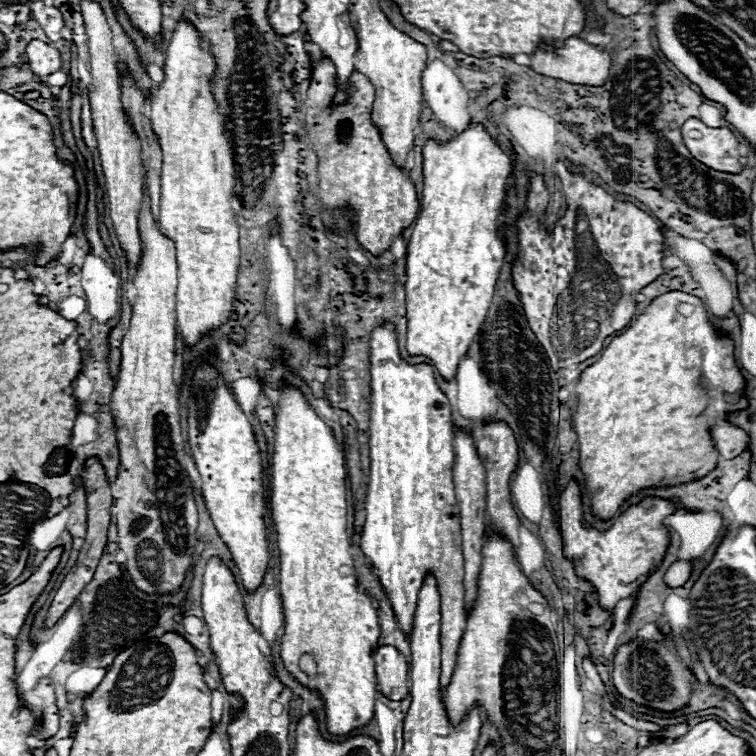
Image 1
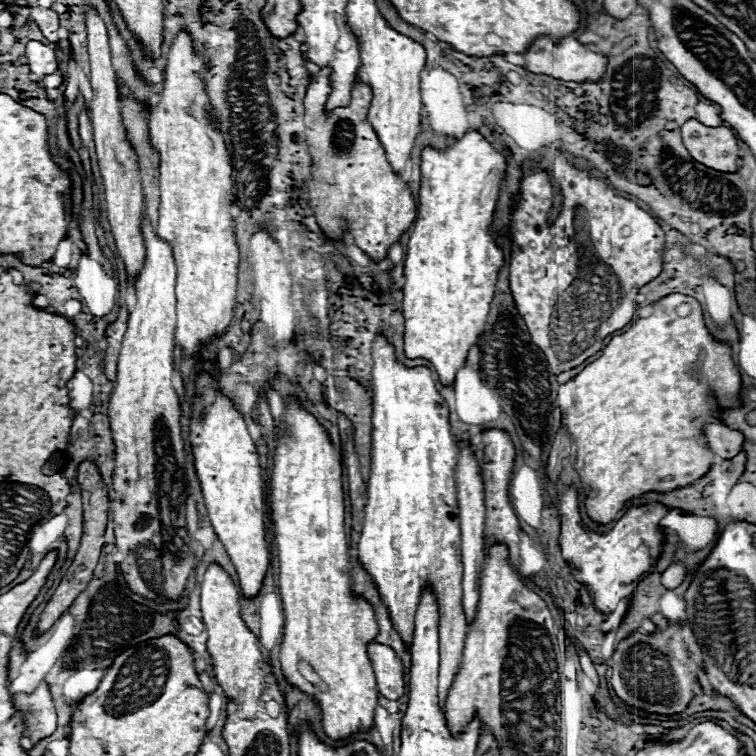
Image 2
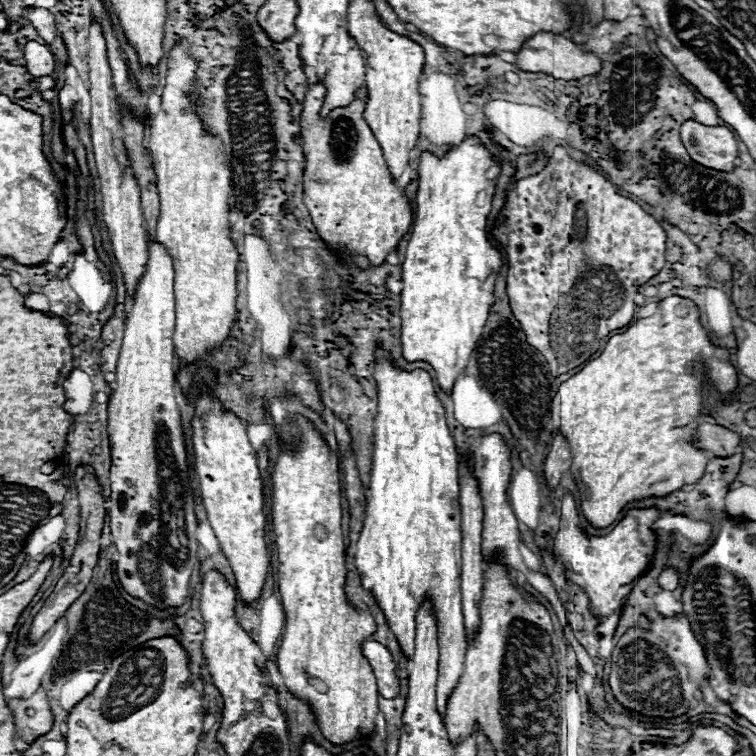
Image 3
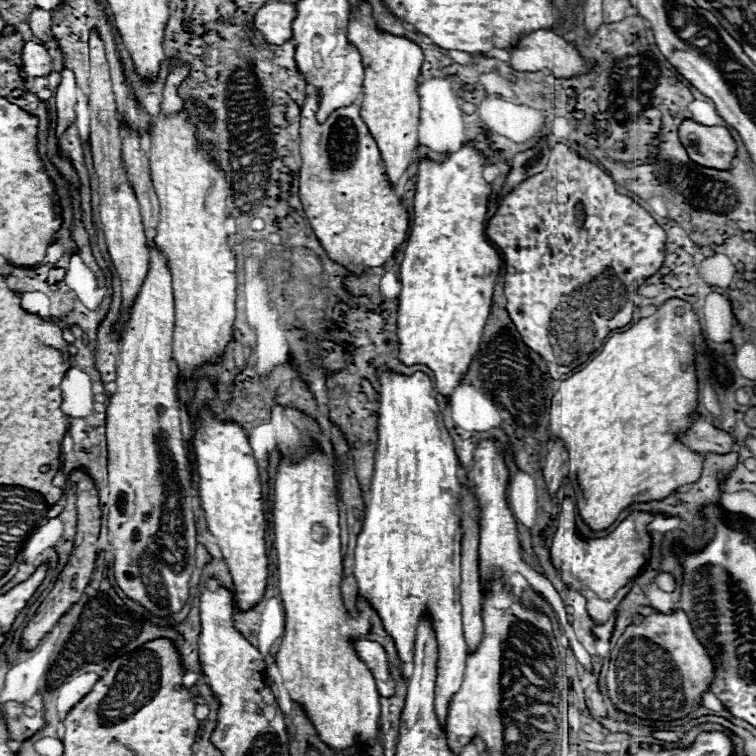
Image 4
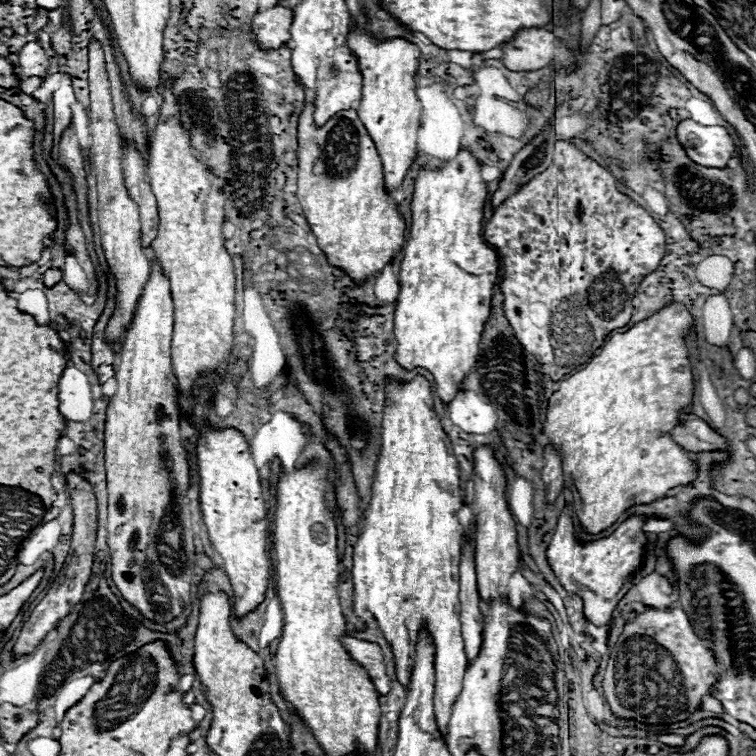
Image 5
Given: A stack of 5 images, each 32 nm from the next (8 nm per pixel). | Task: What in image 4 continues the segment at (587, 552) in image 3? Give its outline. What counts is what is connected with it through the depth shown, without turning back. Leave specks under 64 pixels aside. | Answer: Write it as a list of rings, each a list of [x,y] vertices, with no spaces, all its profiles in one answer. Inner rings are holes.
[[[568,498],[564,500],[562,514],[558,518],[558,530],[550,546],[550,560],[558,570],[562,582],[568,588],[580,590],[580,594],[586,598],[586,612],[594,624],[604,624],[614,614],[620,600],[632,588],[628,582],[634,580],[634,576],[644,568],[646,556],[650,556],[650,536],[646,524],[652,522],[652,516],[654,514],[648,512],[632,512],[630,520],[620,522],[614,534],[586,542],[576,534],[574,502]]]

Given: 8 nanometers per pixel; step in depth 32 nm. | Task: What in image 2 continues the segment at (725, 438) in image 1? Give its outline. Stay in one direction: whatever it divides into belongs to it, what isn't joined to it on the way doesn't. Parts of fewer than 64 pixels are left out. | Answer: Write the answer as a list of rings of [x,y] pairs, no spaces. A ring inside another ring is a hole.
[[[706,424],[702,428],[708,448],[720,458],[732,458],[734,454],[742,452],[744,436],[738,430],[730,430],[724,424]]]

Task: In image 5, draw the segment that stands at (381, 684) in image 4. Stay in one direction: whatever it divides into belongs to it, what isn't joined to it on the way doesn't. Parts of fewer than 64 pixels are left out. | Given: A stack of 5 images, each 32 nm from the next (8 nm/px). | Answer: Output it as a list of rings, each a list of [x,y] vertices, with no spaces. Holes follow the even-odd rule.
[[[350,636],[340,638],[340,644],[346,648],[350,658],[356,660],[368,672],[368,676],[370,676],[370,680],[372,680],[378,694],[390,692],[390,680],[384,672],[382,650],[376,644],[362,642],[362,640],[356,640],[356,638],[350,638]]]

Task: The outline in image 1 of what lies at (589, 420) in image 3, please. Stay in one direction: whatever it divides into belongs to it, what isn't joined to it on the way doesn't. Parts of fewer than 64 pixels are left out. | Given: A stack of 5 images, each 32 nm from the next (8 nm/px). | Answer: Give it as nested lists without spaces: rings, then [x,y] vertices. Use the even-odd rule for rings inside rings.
[[[668,292],[668,294],[662,294],[658,296],[656,300],[650,302],[650,310],[648,314],[644,316],[638,316],[624,334],[620,336],[614,336],[612,342],[602,350],[602,356],[590,364],[576,382],[570,382],[566,386],[562,386],[558,390],[558,400],[560,404],[568,402],[572,396],[576,396],[578,404],[576,408],[570,412],[570,426],[578,438],[578,454],[580,454],[580,460],[578,460],[578,468],[584,476],[584,482],[590,490],[590,512],[600,518],[600,520],[612,520],[616,516],[616,510],[622,506],[624,500],[628,500],[630,496],[642,492],[642,490],[648,490],[648,488],[670,488],[670,486],[676,486],[676,484],[684,484],[684,482],[692,482],[692,480],[698,480],[702,476],[706,476],[710,470],[714,470],[716,466],[716,458],[718,458],[718,452],[714,450],[714,444],[710,440],[710,434],[708,434],[708,428],[722,422],[726,418],[728,412],[734,412],[734,410],[742,410],[748,406],[746,398],[744,398],[744,378],[742,378],[742,372],[740,368],[736,366],[736,360],[734,360],[734,342],[724,338],[724,336],[718,336],[718,332],[714,330],[714,326],[710,324],[708,316],[706,316],[706,308],[704,304],[696,298],[696,296],[690,296],[690,294],[682,294],[682,292]],[[680,308],[690,308],[690,314],[680,314]]]

